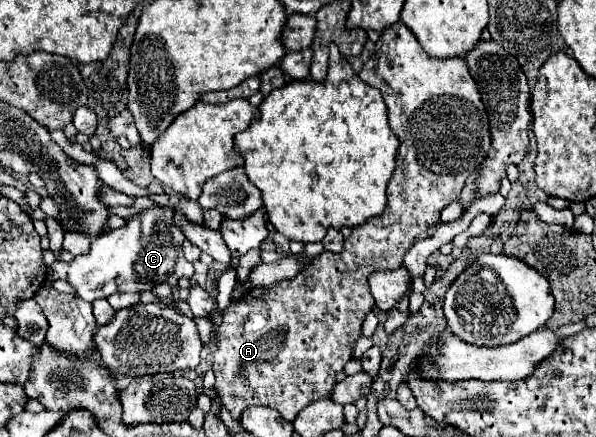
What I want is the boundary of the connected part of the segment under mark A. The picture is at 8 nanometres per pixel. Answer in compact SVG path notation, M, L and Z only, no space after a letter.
M401 21L381 31L379 41L375 43L375 63L365 63L359 77L363 83L381 91L387 105L389 127L399 139L395 157L397 167L387 185L387 207L379 217L353 227L353 233L345 239L341 253L325 255L323 251L319 259L315 257L313 263L305 265L295 277L271 287L249 291L247 295L231 301L221 313L223 321L217 331L221 341L213 353L213 373L217 377L215 391L219 391L223 407L227 407L235 419L239 419L239 413L249 405L265 405L277 409L283 419L293 421L307 403L331 395L335 375L353 357L363 319L375 307L367 277L373 271L403 267L403 255L407 249L415 243L415 239L439 223L443 207L459 199L465 179L471 171L475 171L491 147L487 113L465 61L461 57L429 57Z

